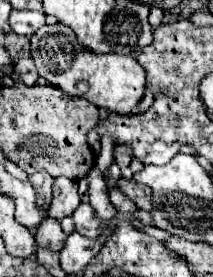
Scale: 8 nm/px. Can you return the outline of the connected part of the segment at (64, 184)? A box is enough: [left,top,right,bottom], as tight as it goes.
[48,177,80,219]

